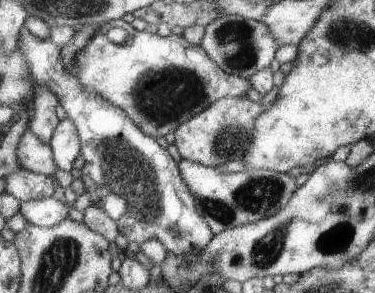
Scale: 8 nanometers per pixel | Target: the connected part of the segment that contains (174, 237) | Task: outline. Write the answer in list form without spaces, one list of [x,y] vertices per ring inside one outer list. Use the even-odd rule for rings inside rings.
[[[23,28],[17,41],[24,50],[24,62],[30,64],[32,76],[38,84],[48,86],[58,94],[59,104],[66,115],[78,128],[78,134],[82,143],[81,156],[85,160],[80,176],[88,198],[92,205],[100,210],[108,212],[118,225],[118,230],[124,234],[128,242],[136,242],[138,245],[144,241],[155,239],[164,246],[167,255],[183,257],[186,254],[202,254],[203,250],[214,238],[213,230],[209,222],[198,210],[194,194],[190,185],[186,184],[180,174],[179,162],[176,162],[166,148],[158,144],[158,140],[149,134],[144,134],[140,126],[118,106],[108,102],[106,98],[88,92],[88,88],[78,80],[78,76],[72,70],[66,70],[62,50],[51,38],[40,38],[31,34],[27,28]]]

